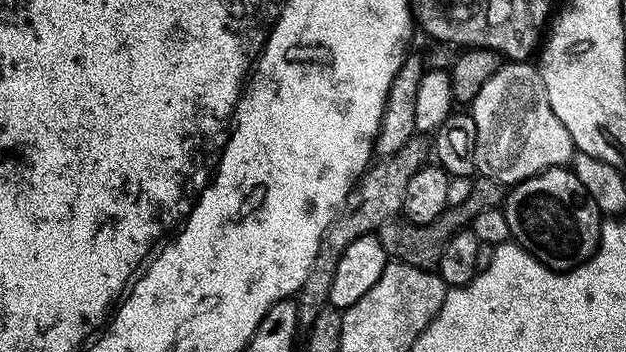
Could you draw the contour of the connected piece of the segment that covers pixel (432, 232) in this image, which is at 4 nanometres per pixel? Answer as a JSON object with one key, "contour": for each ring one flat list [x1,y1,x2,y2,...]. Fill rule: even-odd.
{"contour":[[478,175,473,178,472,192,463,204,447,207,440,218,430,223,412,223,406,219,390,220,379,228,378,236,387,256,395,262,412,265,414,268,433,270,442,256,442,248,460,230,465,230,486,208,499,208,505,202,505,186,494,178]]}

